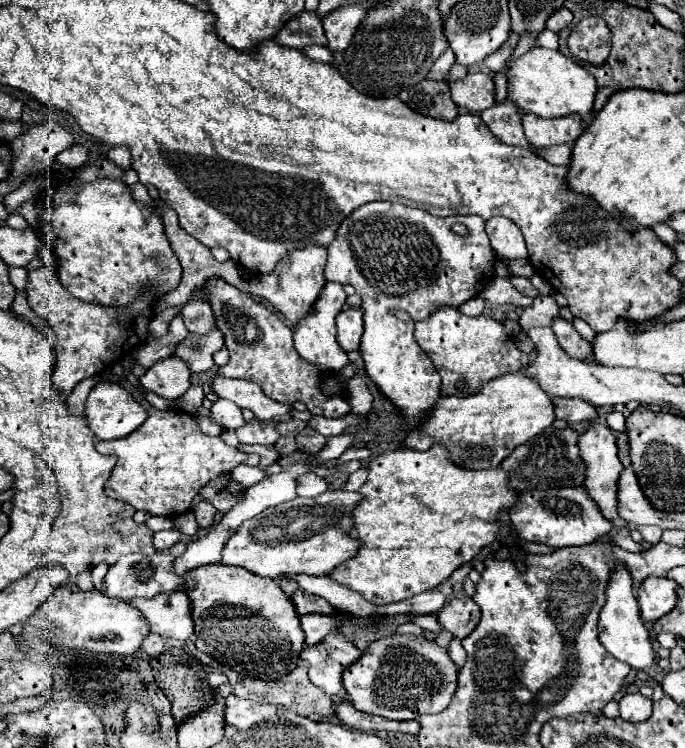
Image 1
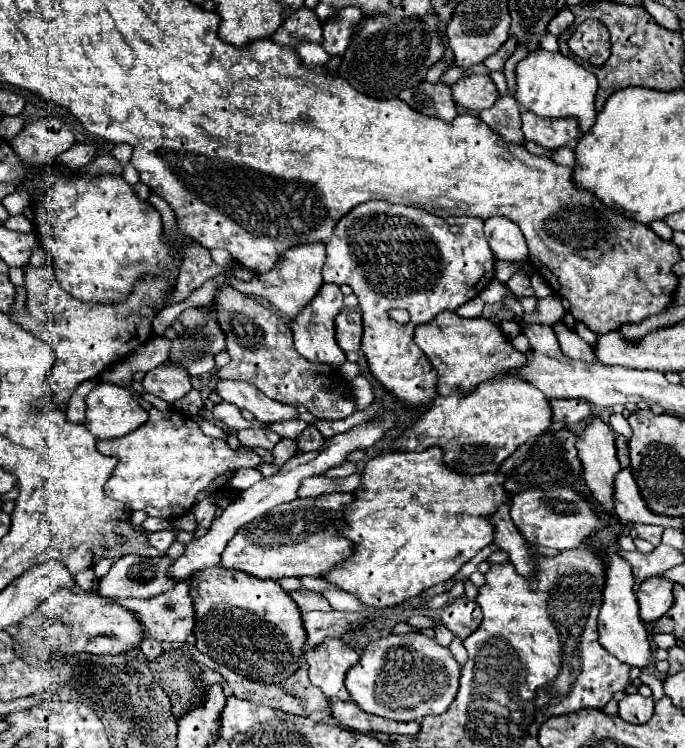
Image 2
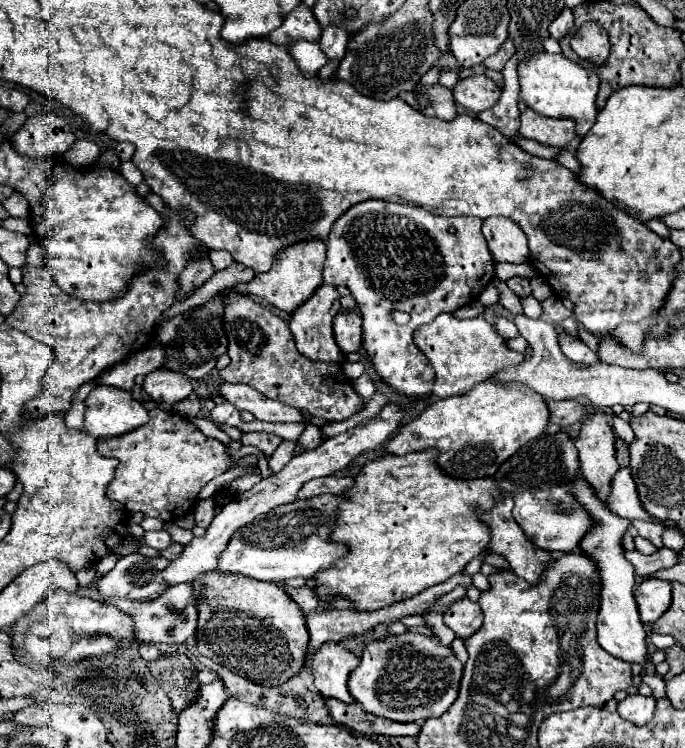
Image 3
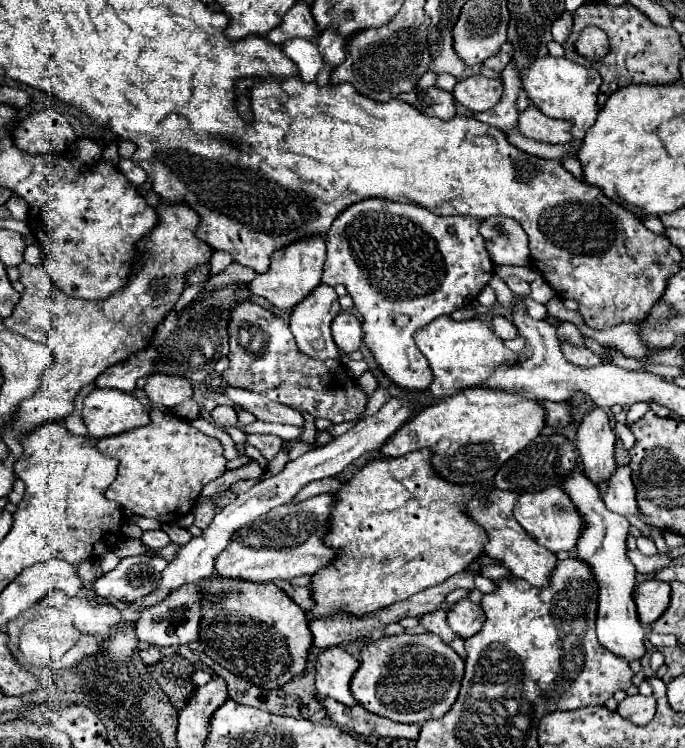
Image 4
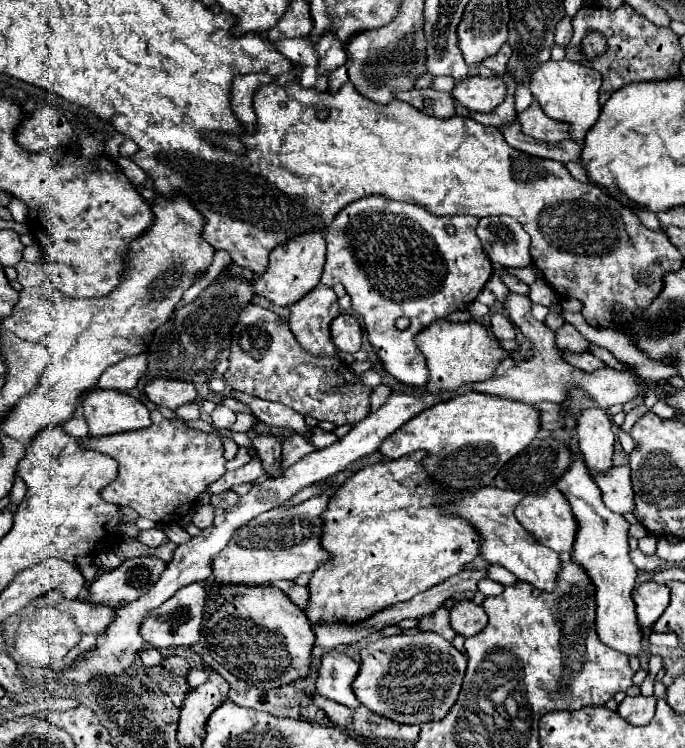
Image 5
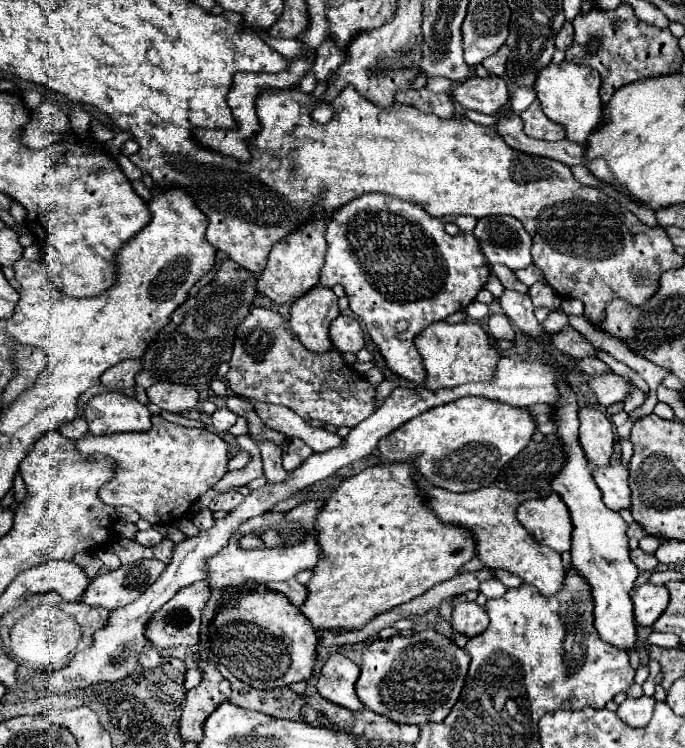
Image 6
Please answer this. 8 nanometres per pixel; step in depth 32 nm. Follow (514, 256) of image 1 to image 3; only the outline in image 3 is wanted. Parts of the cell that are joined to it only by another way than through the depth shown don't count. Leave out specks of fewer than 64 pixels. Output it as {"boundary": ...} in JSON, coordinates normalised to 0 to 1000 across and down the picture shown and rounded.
{"boundary":[[[709,291],[704,299],[704,313],[712,324],[712,334],[721,350],[745,350],[745,353],[771,350],[774,342],[771,321],[750,294]]]}

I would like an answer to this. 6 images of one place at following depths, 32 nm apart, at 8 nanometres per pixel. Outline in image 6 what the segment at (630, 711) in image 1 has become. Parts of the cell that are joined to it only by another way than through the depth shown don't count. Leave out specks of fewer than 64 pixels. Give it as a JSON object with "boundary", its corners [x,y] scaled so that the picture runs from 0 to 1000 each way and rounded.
{"boundary":[[[937,930],[937,933],[914,933],[905,944],[902,944],[902,957],[908,965],[914,965],[917,971],[926,973],[937,973],[949,965],[952,960],[952,949],[955,949],[955,933]]]}

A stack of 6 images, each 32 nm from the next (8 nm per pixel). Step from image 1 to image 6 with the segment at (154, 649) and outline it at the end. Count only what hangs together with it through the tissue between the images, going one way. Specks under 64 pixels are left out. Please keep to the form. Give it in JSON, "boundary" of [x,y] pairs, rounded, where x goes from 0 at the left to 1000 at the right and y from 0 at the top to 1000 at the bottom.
{"boundary":[[[219,864],[204,874],[204,888],[207,888],[210,896],[225,896],[225,893],[234,890],[234,885],[236,885],[234,874],[225,866],[219,866]]]}

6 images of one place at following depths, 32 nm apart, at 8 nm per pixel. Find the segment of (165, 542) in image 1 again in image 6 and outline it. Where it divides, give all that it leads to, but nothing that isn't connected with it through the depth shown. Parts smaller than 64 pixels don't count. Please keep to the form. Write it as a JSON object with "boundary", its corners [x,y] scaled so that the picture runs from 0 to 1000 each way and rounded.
{"boundary":[[[213,709],[213,711],[201,711],[199,717],[196,717],[196,722],[201,725],[201,727],[207,727],[207,730],[225,730],[228,725],[234,725],[239,717],[236,714],[231,714],[228,709]]]}

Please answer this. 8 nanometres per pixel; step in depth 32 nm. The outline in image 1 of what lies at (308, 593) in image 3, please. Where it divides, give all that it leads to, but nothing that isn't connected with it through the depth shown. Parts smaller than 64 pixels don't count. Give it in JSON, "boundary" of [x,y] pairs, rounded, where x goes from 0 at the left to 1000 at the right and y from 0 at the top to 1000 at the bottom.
{"boundary":[[[432,789],[426,794],[426,802],[429,802],[429,810],[432,810],[435,821],[453,821],[453,818],[485,821],[488,818],[488,813],[473,799],[461,797],[461,794],[450,794],[444,789]]]}

